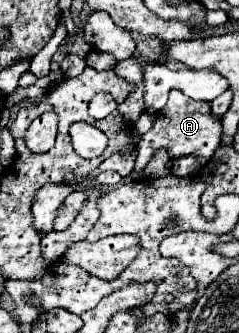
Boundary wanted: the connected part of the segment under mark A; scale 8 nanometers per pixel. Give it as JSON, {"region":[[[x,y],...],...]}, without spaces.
{"region":[[[170,91],[168,103],[158,113],[154,127],[141,136],[138,144],[138,155],[135,161],[132,179],[140,181],[142,170],[146,167],[152,151],[160,149],[160,147],[172,147],[172,157],[182,157],[182,155],[196,155],[200,159],[202,165],[206,165],[212,157],[212,153],[216,151],[216,147],[220,145],[220,137],[222,137],[222,125],[220,119],[212,115],[210,111],[210,103],[206,101],[192,101],[188,99],[182,91]]]}

